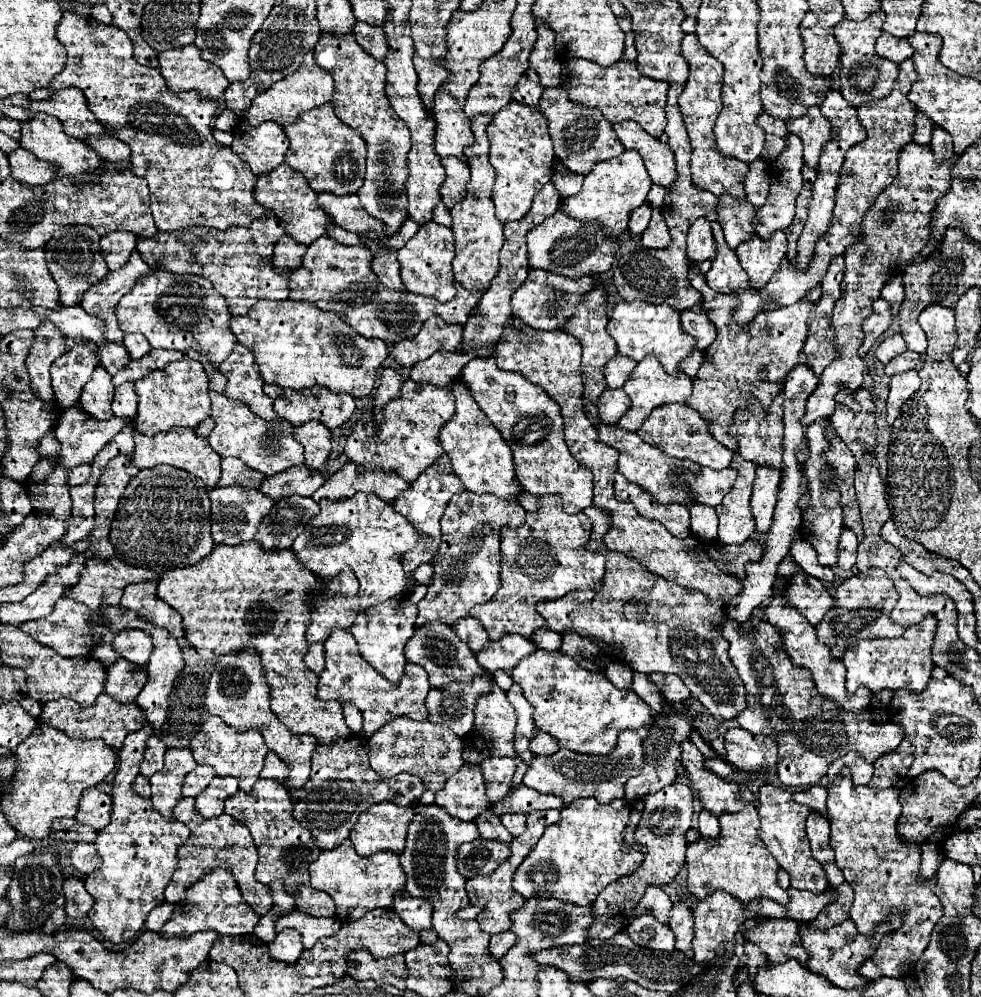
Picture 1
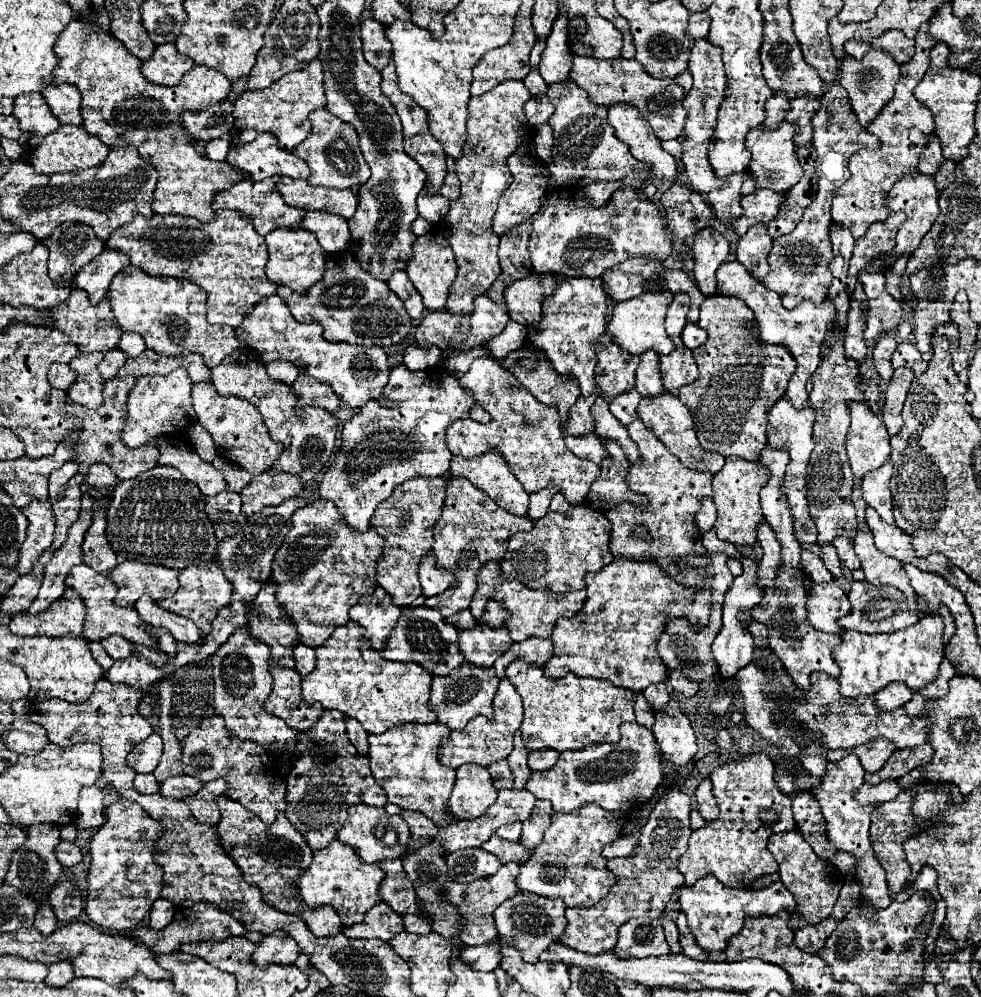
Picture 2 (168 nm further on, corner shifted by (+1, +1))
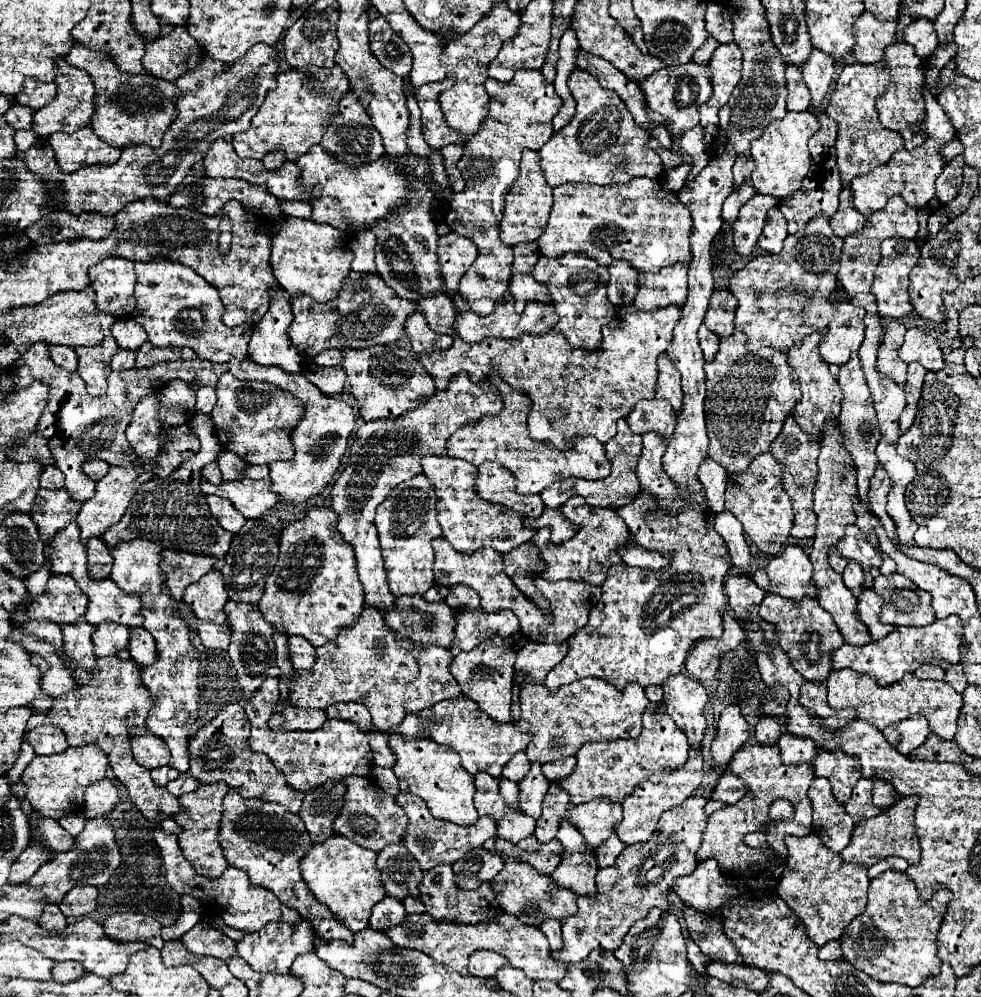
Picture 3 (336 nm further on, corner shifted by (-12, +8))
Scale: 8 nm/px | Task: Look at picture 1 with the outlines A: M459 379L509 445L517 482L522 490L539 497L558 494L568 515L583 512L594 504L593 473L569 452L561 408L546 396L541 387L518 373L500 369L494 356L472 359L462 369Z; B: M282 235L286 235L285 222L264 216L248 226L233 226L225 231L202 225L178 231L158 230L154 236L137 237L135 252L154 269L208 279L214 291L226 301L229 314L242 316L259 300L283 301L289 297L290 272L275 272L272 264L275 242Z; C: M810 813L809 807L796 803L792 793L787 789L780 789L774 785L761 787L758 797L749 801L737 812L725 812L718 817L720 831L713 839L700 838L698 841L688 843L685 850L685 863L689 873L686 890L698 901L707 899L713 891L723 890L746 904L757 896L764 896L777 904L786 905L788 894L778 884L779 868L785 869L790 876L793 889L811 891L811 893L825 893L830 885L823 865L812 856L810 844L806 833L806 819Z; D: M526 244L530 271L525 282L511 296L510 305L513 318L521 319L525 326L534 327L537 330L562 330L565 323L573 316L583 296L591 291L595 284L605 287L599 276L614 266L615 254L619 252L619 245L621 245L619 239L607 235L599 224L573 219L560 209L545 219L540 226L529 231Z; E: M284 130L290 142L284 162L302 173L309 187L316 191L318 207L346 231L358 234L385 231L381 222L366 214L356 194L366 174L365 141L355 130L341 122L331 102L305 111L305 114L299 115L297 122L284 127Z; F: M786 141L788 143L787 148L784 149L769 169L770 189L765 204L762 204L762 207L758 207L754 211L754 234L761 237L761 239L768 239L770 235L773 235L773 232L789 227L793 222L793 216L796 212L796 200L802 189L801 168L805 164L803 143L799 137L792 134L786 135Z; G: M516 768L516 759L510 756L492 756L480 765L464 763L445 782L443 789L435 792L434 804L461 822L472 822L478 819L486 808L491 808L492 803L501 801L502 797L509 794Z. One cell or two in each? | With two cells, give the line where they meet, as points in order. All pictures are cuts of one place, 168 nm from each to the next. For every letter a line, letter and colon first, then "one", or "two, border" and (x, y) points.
A: one
B: one
C: two, border (756, 798), (759, 821), (758, 833), (764, 846), (780, 867)
D: two, border (530, 268), (543, 268), (555, 274), (562, 274), (571, 278), (588, 275), (598, 279)
E: two, border (318, 194), (324, 190), (338, 195), (355, 194)
F: one
G: two, border (480, 765), (484, 778), (486, 797), (491, 803)

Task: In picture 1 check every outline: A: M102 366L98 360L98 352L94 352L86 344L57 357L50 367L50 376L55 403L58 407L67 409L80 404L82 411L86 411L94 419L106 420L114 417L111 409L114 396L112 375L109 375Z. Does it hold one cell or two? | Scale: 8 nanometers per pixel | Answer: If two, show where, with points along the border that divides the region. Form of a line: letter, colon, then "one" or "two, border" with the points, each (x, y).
A: two, border (98, 361), (88, 381), (80, 390), (78, 403)

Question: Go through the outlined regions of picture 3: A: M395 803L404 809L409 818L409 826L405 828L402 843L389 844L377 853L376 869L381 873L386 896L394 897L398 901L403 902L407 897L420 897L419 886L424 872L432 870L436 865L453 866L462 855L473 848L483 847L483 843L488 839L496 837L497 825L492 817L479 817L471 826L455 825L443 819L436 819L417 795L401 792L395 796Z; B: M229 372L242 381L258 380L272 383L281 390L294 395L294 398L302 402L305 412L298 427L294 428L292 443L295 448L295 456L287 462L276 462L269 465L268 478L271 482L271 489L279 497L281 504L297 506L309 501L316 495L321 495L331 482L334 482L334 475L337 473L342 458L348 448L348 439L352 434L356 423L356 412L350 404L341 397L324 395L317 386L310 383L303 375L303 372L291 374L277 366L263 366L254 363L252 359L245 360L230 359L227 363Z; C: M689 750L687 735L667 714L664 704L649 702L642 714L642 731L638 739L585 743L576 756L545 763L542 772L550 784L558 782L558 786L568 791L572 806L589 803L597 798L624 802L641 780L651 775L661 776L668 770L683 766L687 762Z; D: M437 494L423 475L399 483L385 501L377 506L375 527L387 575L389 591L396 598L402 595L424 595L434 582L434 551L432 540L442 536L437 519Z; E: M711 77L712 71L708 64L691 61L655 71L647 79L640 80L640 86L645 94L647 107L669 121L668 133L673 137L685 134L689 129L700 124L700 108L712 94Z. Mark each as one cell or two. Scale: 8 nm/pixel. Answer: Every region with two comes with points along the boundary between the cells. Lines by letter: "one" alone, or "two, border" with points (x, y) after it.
A: two, border (402, 843), (413, 858), (423, 872)
B: one
C: two, border (576, 756), (572, 772), (558, 782)
D: one
E: one

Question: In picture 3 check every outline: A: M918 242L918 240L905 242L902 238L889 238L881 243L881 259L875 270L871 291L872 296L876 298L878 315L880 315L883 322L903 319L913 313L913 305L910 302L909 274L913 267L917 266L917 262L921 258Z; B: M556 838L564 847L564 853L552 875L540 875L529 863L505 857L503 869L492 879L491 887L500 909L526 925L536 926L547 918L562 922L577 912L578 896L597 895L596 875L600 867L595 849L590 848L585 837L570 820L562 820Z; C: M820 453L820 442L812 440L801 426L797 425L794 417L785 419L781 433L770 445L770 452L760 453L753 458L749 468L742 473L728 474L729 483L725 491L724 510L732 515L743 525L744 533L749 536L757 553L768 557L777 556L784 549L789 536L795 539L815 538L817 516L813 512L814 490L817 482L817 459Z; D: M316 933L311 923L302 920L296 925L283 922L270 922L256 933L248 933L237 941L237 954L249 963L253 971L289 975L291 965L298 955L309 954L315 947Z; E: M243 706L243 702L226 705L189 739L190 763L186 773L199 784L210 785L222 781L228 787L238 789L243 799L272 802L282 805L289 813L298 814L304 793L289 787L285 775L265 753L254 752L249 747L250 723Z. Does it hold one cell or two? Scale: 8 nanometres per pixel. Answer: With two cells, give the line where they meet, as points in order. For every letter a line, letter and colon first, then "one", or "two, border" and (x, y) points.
A: one
B: two, border (550, 876), (558, 886), (567, 888), (578, 895)
C: two, border (770, 452), (782, 466), (780, 474), (781, 486), (790, 499), (793, 514), (790, 535)
D: one
E: one

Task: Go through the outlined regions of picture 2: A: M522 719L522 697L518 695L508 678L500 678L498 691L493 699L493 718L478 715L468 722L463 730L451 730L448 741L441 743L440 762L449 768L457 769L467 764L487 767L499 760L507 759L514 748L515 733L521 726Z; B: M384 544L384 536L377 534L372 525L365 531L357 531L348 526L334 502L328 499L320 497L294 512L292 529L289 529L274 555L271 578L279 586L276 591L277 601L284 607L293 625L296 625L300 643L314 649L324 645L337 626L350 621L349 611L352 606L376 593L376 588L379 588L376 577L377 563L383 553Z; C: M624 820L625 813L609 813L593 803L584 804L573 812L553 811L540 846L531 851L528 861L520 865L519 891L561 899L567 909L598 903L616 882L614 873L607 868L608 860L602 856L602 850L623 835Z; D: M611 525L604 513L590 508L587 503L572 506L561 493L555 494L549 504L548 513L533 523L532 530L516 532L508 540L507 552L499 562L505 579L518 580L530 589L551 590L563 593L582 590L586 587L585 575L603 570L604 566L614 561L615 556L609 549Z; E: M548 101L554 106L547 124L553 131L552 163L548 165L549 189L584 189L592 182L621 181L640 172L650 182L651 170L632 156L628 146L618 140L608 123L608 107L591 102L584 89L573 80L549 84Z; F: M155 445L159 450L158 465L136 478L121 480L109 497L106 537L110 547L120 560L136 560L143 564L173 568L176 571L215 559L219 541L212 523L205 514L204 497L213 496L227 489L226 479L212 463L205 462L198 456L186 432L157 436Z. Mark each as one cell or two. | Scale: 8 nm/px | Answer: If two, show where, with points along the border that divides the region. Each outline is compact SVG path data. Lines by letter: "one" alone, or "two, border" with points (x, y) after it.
A: one
B: one
C: one
D: one
E: one
F: two, border (158, 464), (174, 467), (185, 479), (191, 481), (204, 496)

